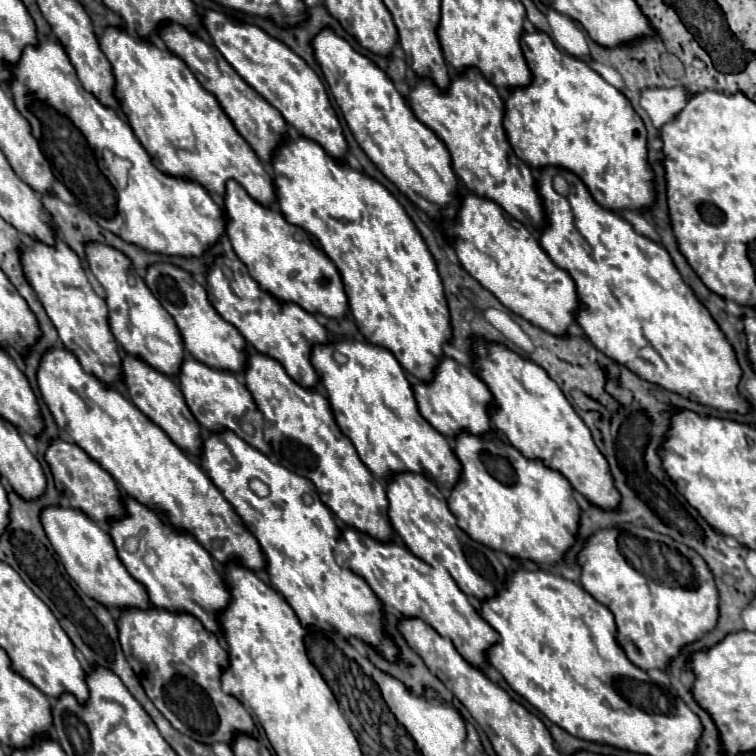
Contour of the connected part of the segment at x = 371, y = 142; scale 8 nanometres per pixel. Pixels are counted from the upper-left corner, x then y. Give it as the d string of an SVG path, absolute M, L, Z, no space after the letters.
M328 27L312 39L312 49L354 139L372 163L430 217L454 217L458 205L458 179L452 171L448 149L432 129L416 119L390 77L372 59L358 53L346 39Z

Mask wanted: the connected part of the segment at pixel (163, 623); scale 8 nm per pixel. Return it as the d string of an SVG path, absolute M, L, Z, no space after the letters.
M128 607L120 611L120 617L116 619L116 627L118 627L118 639L126 655L126 661L138 675L150 701L172 723L174 729L206 745L212 745L214 741L230 743L236 733L248 733L256 737L254 717L246 711L246 707L236 697L224 693L220 687L220 669L228 663L226 649L222 647L220 639L212 631L204 629L204 625L194 615L186 611L168 611L158 607L148 607L148 609Z

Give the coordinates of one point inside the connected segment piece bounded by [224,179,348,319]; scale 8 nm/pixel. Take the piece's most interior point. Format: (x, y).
(280, 256)

